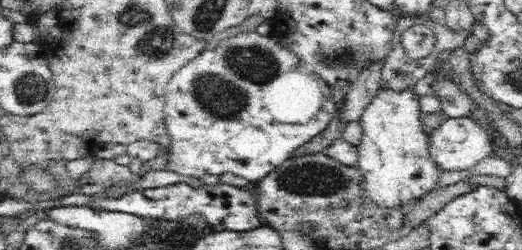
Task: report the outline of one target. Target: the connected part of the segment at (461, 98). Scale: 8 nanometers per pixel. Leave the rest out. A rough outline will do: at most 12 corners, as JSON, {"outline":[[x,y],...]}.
{"outline":[[436,79],[443,112],[450,118],[476,117],[477,108],[452,81]]}

